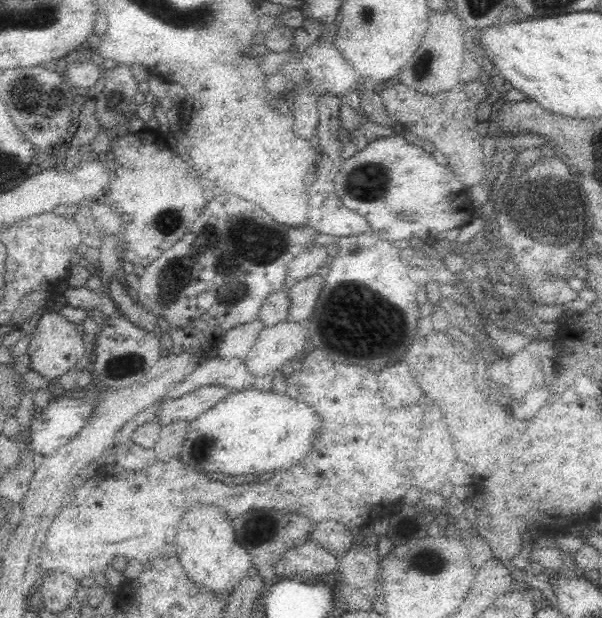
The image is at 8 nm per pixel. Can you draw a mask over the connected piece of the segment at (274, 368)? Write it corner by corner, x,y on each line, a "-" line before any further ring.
284,320
264,328
243,358
247,370
257,379
292,367
293,357
306,345
303,323

